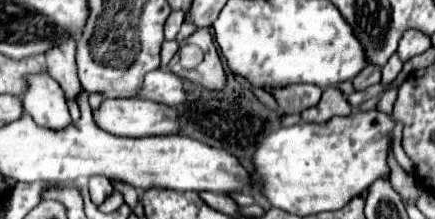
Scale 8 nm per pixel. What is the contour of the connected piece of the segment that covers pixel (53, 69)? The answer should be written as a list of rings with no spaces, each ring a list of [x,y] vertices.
[[[68,40],[66,44],[52,48],[46,52],[48,74],[60,84],[66,94],[66,100],[78,102],[82,92],[82,84],[78,80],[78,64],[76,64],[76,42]]]

